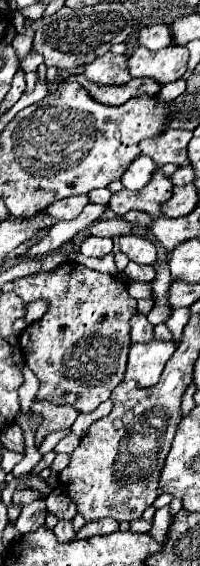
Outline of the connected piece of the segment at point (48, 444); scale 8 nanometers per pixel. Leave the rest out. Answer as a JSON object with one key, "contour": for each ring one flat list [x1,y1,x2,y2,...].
{"contour":[[71,429,56,431,48,434,41,445,38,448,39,452,41,454,46,454,50,451,52,451,57,443,62,439,63,437,69,435,71,433]]}

